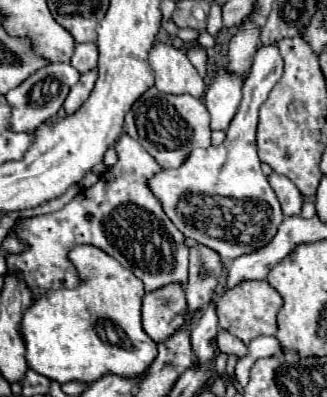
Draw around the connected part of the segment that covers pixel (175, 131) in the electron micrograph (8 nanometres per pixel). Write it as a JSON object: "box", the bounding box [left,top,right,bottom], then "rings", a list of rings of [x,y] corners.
{"box":[131,87,211,169],"rings":[[[151,87],[133,103],[131,113],[137,127],[137,141],[161,167],[175,169],[185,163],[193,149],[211,145],[209,111],[205,103],[193,95],[167,95]]]}

